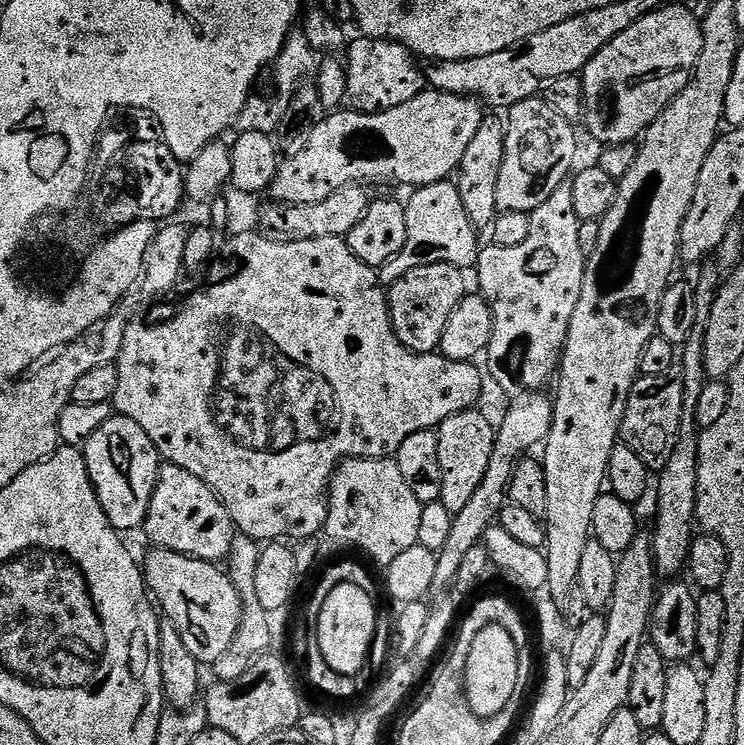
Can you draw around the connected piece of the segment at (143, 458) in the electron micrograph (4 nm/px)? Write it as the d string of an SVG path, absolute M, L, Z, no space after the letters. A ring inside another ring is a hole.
M113 414L90 438L84 441L82 451L86 458L88 477L98 494L98 502L102 502L102 510L106 510L106 518L110 518L110 526L114 526L117 532L129 534L135 530L143 529L144 519L150 508L150 498L154 494L154 486L158 482L160 473L161 458L160 452L150 442L146 430L138 426L138 422L130 422L130 418L119 414Z

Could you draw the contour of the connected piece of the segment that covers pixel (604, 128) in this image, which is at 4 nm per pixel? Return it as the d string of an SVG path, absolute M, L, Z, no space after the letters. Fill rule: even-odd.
M676 2L642 17L630 30L622 30L610 46L606 46L584 68L582 123L600 146L631 144L664 112L669 102L692 81L696 63L702 54L704 30L698 16Z

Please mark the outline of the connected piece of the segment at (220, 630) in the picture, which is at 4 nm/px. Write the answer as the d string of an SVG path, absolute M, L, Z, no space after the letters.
M153 547L151 551L142 560L142 571L163 619L178 630L182 643L201 666L215 666L218 658L230 650L230 642L234 642L234 634L238 634L244 613L244 603L231 575L211 560L199 560L165 548Z

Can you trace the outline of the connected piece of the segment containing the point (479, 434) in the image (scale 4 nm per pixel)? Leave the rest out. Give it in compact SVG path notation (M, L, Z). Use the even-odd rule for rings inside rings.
M468 408L465 412L446 418L435 433L438 438L438 462L442 465L442 494L438 503L455 514L470 503L482 478L486 478L486 466L490 466L497 429L480 410Z

